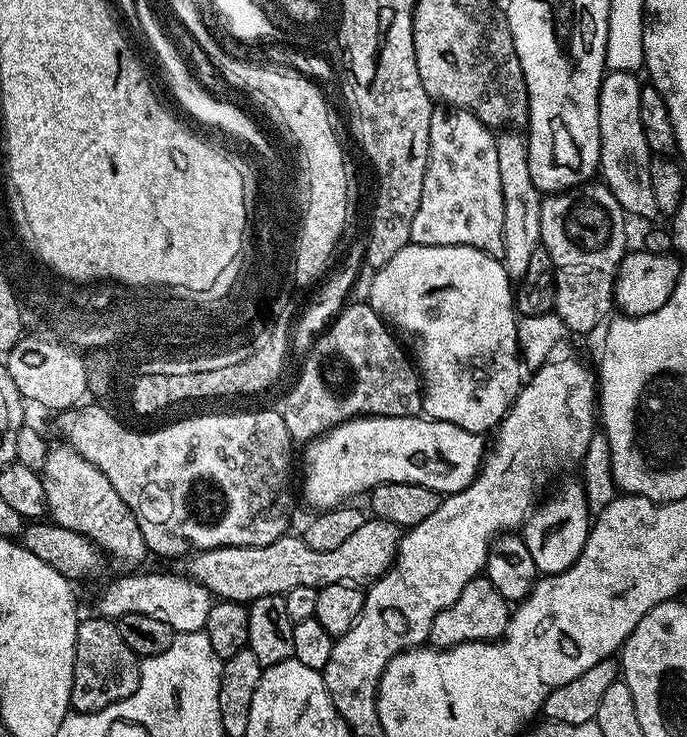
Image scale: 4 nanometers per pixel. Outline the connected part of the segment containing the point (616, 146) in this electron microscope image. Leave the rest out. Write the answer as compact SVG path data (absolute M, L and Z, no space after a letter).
M608 72L600 84L600 105L598 106L600 166L598 172L602 177L602 182L612 190L614 198L618 198L618 202L629 217L641 216L642 219L648 220L651 216L657 215L654 186L650 183L650 170L648 169L654 154L648 149L646 134L642 134L642 118L638 115L638 98L642 87L640 78L635 72Z

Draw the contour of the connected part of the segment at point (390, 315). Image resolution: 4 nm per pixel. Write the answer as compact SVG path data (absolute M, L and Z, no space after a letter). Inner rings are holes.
M409 242L405 248L398 250L398 254L394 254L394 258L390 258L390 262L386 262L386 266L376 269L367 303L371 304L380 317L391 325L397 333L405 332L408 335L409 345L407 344L407 347L410 349L411 355L418 365L424 398L422 412L427 419L450 422L462 430L470 430L471 432L481 434L491 433L499 425L504 415L507 414L508 409L512 407L512 403L516 400L516 395L518 395L522 387L522 376L520 380L522 361L516 344L518 313L514 307L514 284L513 281L508 279L508 272L497 257L488 256L484 253L483 248L471 248L470 246L426 246L425 244Z

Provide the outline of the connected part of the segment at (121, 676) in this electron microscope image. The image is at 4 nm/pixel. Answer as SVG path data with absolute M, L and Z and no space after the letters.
M93 614L89 620L81 619L76 625L76 649L74 650L74 678L70 690L71 711L97 712L119 700L125 700L140 681L141 657L126 646L122 634L118 634L111 619Z

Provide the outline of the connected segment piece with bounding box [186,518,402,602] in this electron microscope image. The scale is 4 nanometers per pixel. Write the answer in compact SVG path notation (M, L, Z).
M368 518L335 550L310 550L303 538L292 535L279 536L266 546L230 546L195 553L187 557L187 575L206 586L213 597L241 602L251 602L263 596L283 596L294 590L294 586L319 589L331 584L364 586L391 568L402 532L395 524Z

